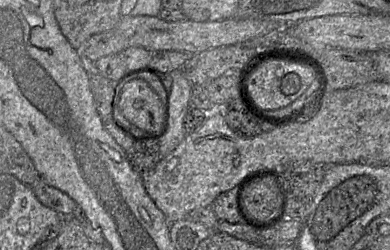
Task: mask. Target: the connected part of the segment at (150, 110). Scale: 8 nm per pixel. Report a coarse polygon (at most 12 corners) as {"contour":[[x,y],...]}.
{"contour":[[146,81],[127,82],[119,108],[144,134],[165,132],[166,108]]}

